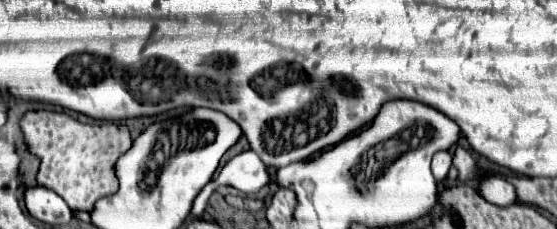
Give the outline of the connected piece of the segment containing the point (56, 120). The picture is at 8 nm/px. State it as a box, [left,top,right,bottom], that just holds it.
[19,109,133,211]

